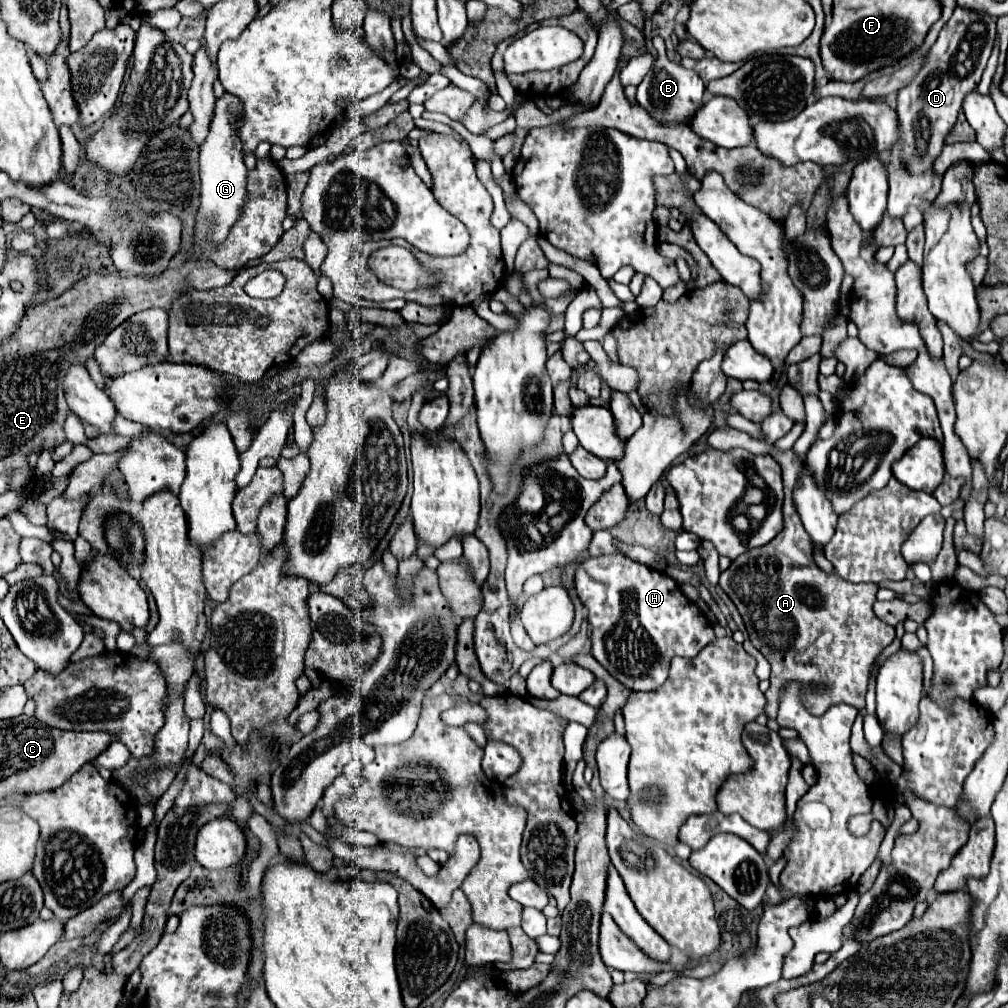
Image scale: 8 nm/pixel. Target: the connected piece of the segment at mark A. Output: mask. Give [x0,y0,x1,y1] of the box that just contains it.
[708,427,894,719]

